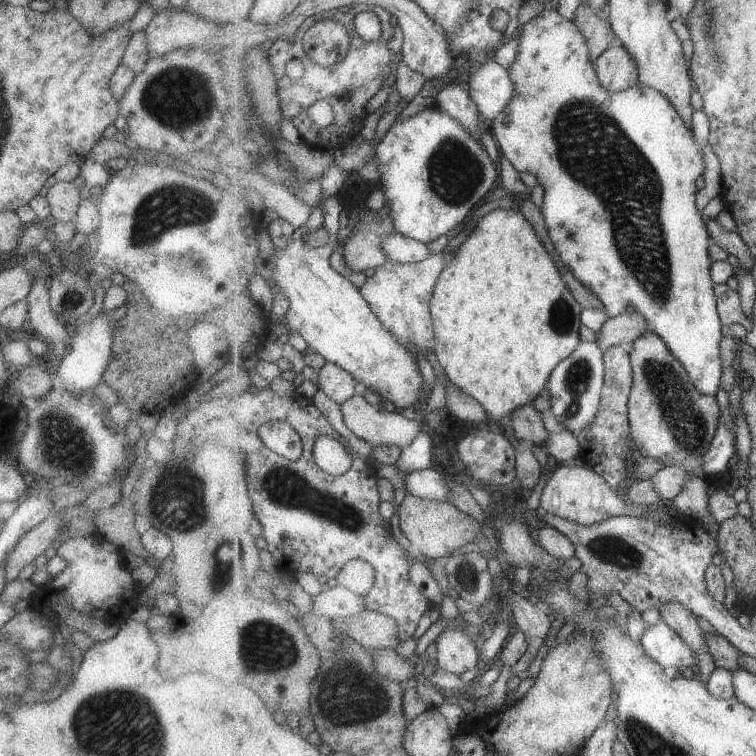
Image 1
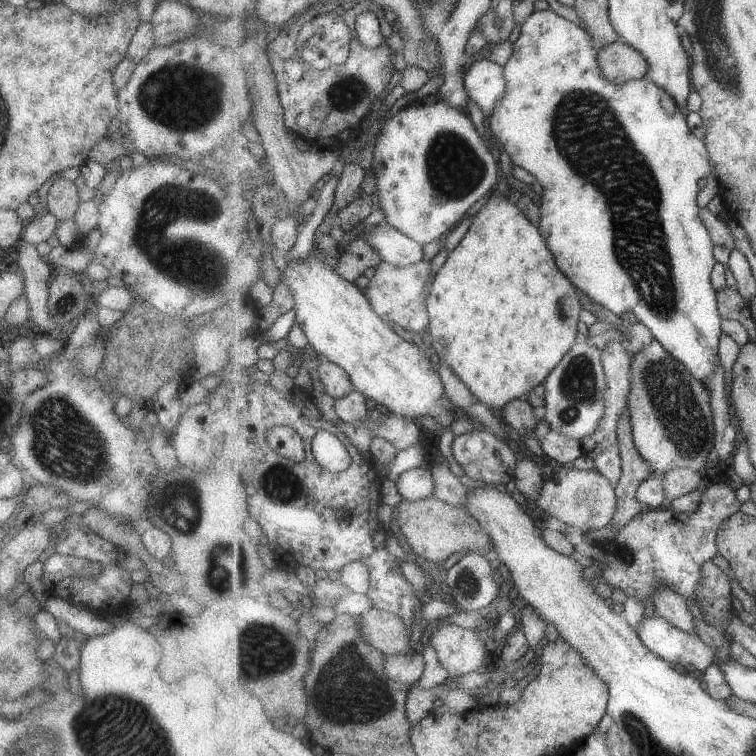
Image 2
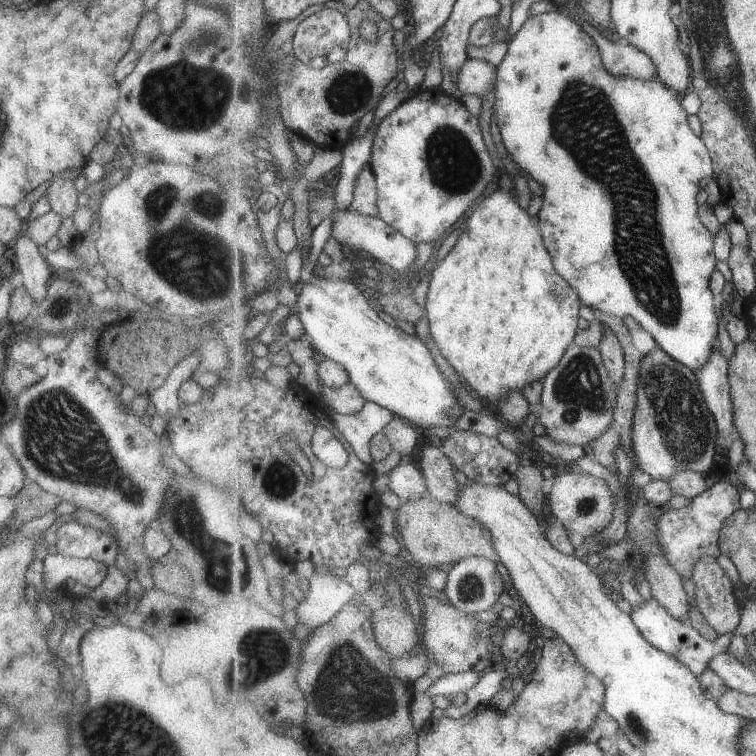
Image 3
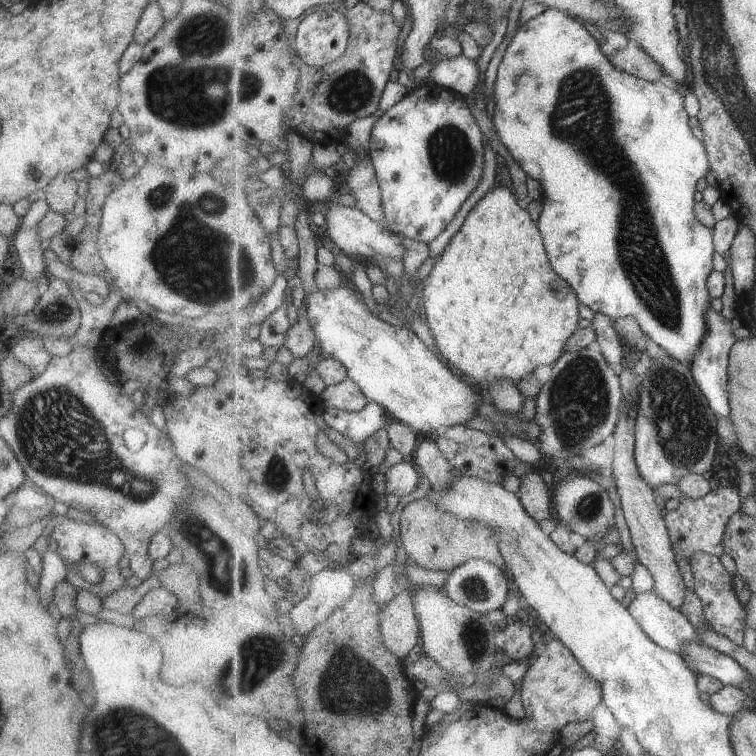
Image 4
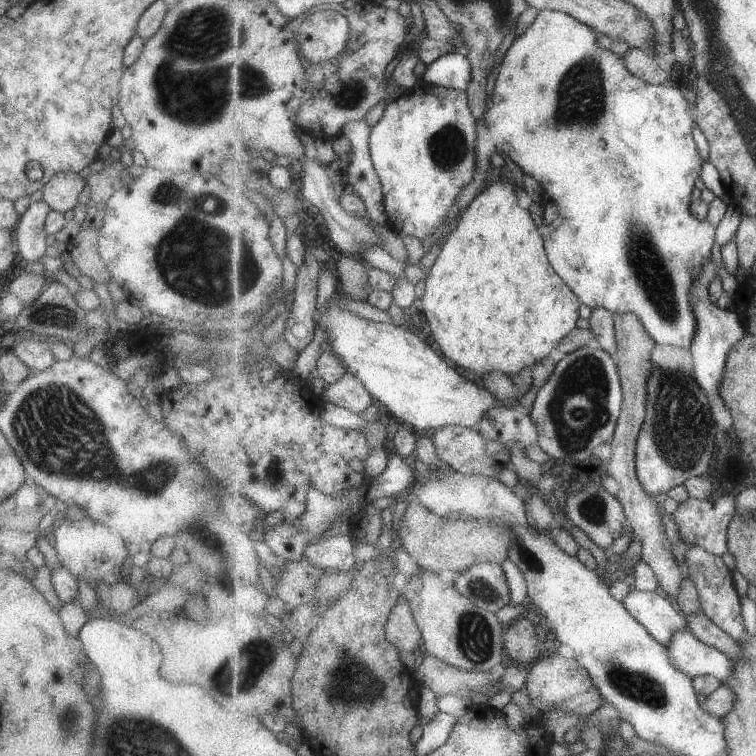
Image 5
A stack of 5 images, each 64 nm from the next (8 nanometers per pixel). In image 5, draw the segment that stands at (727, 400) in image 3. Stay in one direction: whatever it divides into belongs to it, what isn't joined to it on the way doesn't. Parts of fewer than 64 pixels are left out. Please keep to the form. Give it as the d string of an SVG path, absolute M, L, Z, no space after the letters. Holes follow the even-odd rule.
M712 259L706 263L704 272L694 285L692 295L694 296L694 308L698 316L698 336L694 341L690 352L694 357L694 368L692 374L696 382L705 392L713 396L713 406L717 406L715 400L724 402L721 388L724 384L724 377L730 351L747 335L741 320L735 310L719 310L715 301L711 299L709 286L712 279L718 274L718 268L713 264Z

